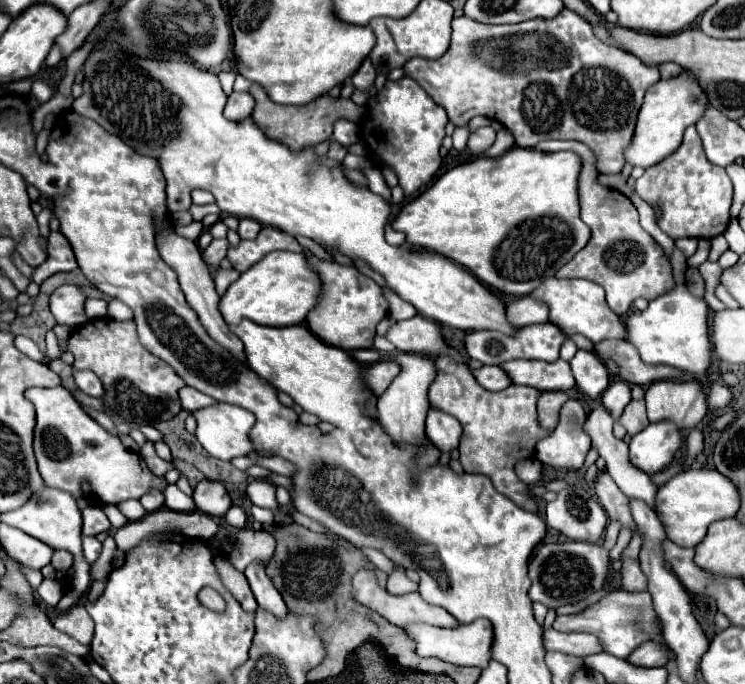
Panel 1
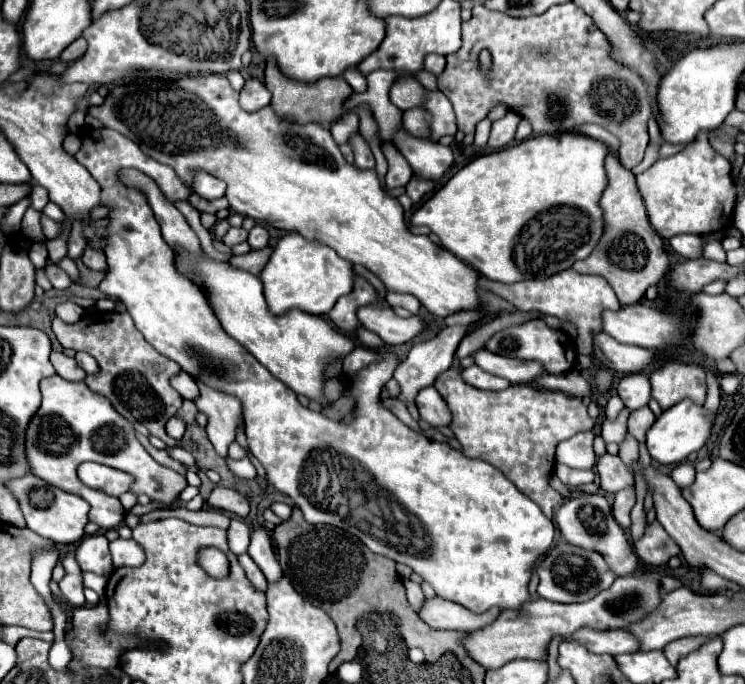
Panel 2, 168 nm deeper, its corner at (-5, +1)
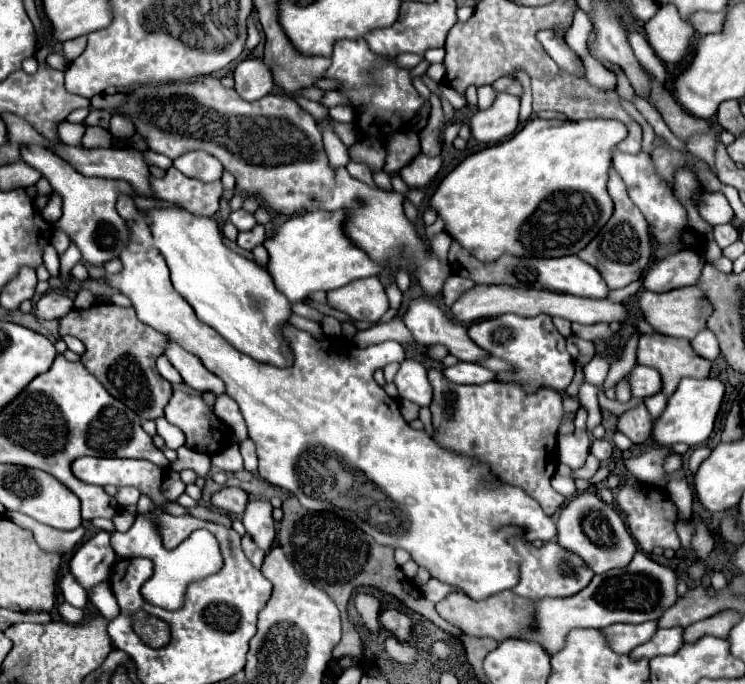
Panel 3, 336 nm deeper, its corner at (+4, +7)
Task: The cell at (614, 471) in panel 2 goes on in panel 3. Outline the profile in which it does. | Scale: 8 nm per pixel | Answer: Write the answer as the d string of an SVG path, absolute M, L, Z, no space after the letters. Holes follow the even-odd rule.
M594 440L592 446L590 446L590 452L596 456L596 458L612 458L612 444L608 440Z

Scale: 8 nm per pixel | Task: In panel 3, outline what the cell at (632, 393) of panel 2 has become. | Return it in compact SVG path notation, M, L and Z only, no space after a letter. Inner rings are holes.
M648 366L632 368L632 372L628 374L628 384L630 384L634 398L652 396L652 394L660 392L660 386L662 386L658 372L654 368L648 368Z

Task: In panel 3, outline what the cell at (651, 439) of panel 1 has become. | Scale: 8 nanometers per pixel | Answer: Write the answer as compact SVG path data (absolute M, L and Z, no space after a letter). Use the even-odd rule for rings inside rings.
M684 378L678 384L676 392L668 398L664 412L654 420L652 438L658 442L658 446L664 446L664 448L672 448L672 444L678 444L678 442L684 442L688 446L702 444L714 430L714 420L716 420L716 412L720 408L722 396L724 396L724 384L716 378L706 378L706 380Z

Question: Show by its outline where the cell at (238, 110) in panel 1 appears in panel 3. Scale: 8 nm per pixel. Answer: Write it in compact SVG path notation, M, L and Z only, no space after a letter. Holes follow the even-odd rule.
M246 58L234 70L234 90L246 102L254 102L274 90L272 74L262 60Z

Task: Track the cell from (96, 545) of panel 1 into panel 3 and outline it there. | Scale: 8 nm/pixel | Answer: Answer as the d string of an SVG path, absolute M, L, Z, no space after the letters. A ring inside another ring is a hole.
M100 530L78 546L70 560L70 572L86 590L90 590L94 584L108 578L114 560L116 554L110 548L110 532Z

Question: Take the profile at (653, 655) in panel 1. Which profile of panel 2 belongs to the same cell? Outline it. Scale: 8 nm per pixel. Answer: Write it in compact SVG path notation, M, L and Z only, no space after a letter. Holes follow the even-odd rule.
M691 636L691 638L681 638L681 640L675 640L675 642L667 644L663 650L665 650L665 654L667 654L669 662L671 662L673 666L677 666L677 662L679 662L683 656L687 656L687 654L695 652L695 650L697 650L699 646L703 646L707 640L709 640L707 636Z

